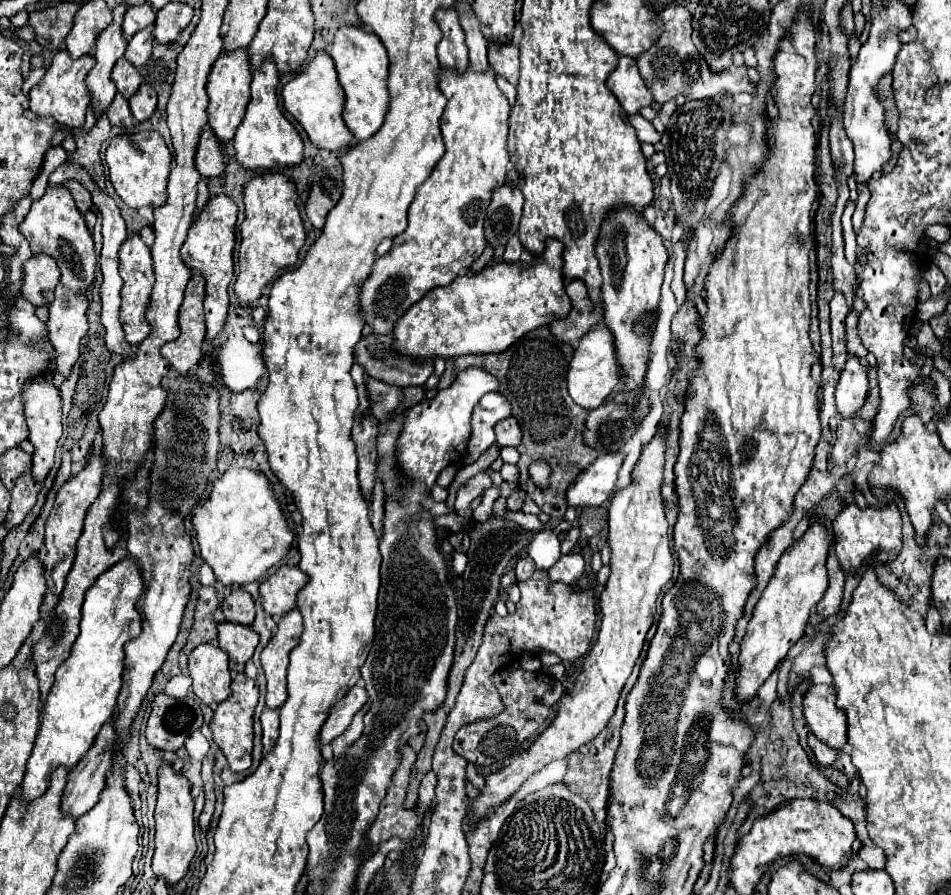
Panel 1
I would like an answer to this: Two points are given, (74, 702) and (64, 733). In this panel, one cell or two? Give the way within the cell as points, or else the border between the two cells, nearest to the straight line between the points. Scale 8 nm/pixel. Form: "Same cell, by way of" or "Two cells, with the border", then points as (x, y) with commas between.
Same cell, by way of (68, 736)

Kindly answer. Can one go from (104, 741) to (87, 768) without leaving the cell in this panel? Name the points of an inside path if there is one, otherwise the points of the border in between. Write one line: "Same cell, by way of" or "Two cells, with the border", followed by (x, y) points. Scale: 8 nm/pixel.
Same cell, by way of (92, 757)

